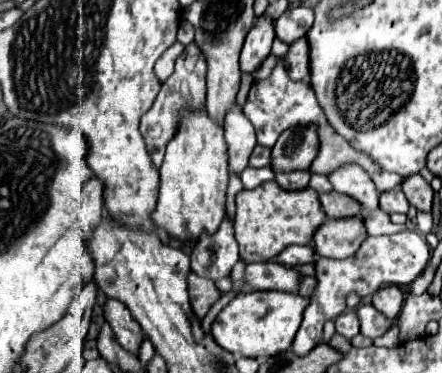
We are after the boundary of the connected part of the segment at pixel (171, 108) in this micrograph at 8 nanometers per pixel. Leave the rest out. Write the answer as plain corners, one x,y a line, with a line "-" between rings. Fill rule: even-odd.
194,43
186,45
184,53
176,59
174,73
162,83
162,89
154,101
154,105
148,109
148,113
140,121
140,133
148,145
148,151
152,155
152,161
156,167
160,167
164,159
166,143
172,139
172,133
176,131
176,125
180,121
180,109
198,109
206,101
206,57
202,49

